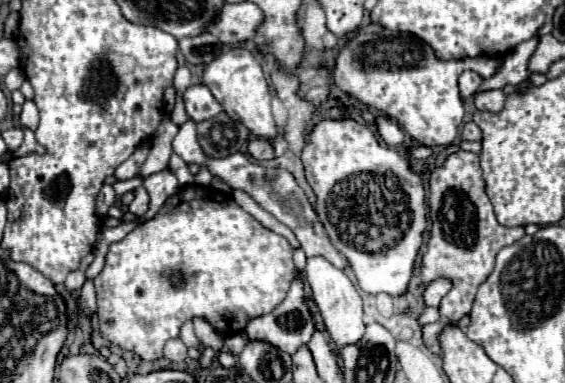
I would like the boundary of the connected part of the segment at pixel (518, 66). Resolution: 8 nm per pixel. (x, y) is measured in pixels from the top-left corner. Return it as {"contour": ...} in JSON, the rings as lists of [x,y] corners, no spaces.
{"contour":[[[539,35],[531,37],[527,43],[521,43],[519,47],[511,49],[511,51],[505,55],[503,67],[501,67],[491,79],[485,79],[483,85],[479,87],[479,91],[483,91],[483,89],[503,89],[507,83],[519,85],[519,83],[527,81],[527,79],[529,79],[527,63],[529,63],[531,55],[535,53],[537,43],[539,43]]]}

